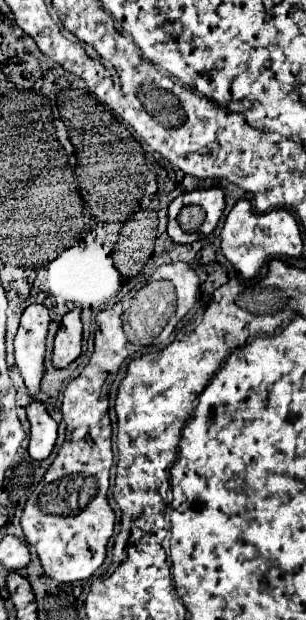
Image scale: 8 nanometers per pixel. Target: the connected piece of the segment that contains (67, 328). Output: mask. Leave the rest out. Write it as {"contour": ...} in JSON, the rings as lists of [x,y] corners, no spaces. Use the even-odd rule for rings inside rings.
{"contour":[[[72,310],[68,312],[54,338],[54,350],[52,350],[52,366],[54,368],[66,368],[80,356],[82,346],[82,322],[80,312]]]}

